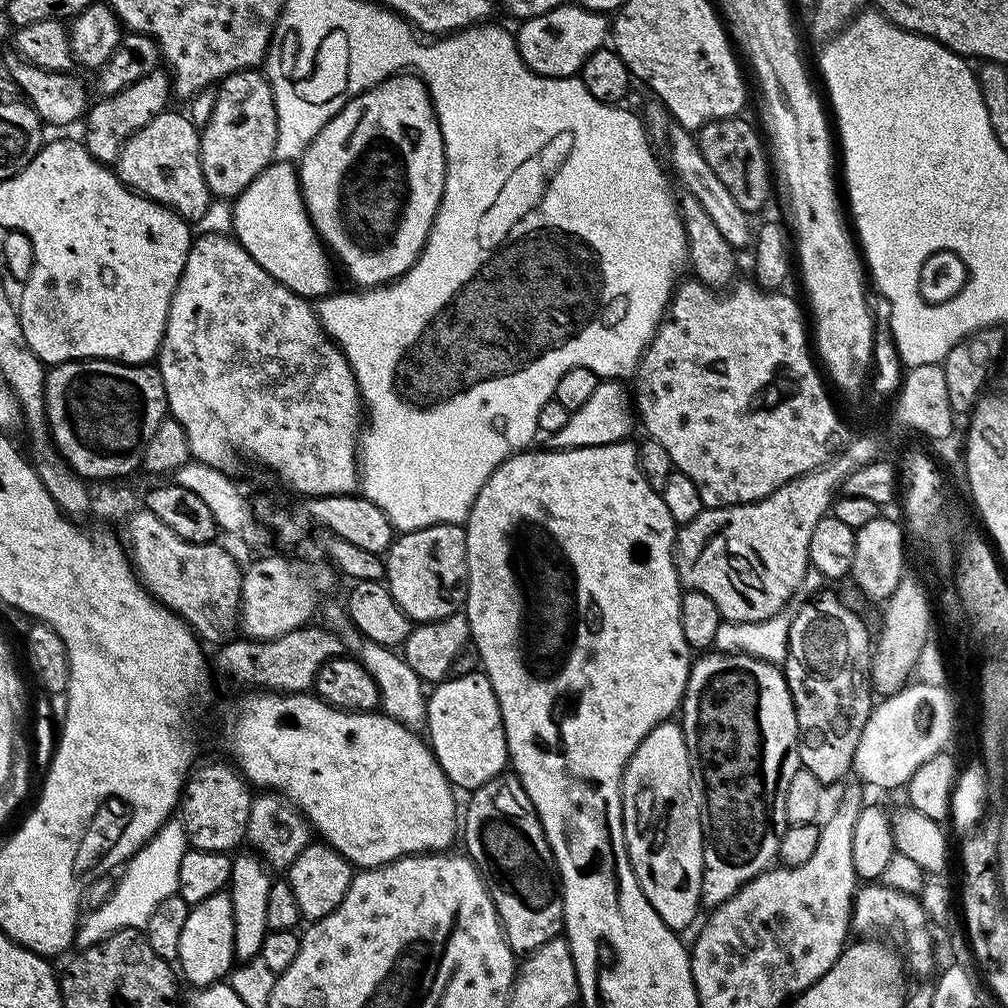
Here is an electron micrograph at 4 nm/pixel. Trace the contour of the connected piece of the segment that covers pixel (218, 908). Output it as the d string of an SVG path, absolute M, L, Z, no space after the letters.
M227 891L214 894L206 898L206 902L189 907L186 927L182 929L182 939L178 941L176 960L179 975L183 979L185 976L196 990L219 984L231 973L237 959L234 950L234 906Z

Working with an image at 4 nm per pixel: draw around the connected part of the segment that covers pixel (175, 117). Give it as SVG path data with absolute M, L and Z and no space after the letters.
M165 110L150 118L142 130L129 138L118 154L114 171L133 192L148 196L154 202L174 210L186 221L200 222L214 200L206 186L206 178L202 178L200 129L188 121L183 111L172 111Z

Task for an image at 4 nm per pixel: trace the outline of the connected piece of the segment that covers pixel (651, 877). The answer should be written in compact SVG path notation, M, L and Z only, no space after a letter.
M665 722L659 724L654 730L650 730L650 734L646 734L646 738L640 743L638 750L626 766L624 778L620 782L620 797L622 798L622 818L624 819L624 841L630 858L630 866L638 878L638 886L642 890L642 894L646 894L650 906L654 906L654 910L658 910L658 918L662 918L662 922L666 922L666 926L670 926L673 932L683 933L683 928L688 928L695 922L696 911L702 908L700 891L704 885L704 827L700 824L700 806L694 791L692 767L686 750L686 738L679 723Z

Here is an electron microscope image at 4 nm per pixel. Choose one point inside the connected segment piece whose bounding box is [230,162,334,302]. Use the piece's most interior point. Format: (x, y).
(271, 222)

